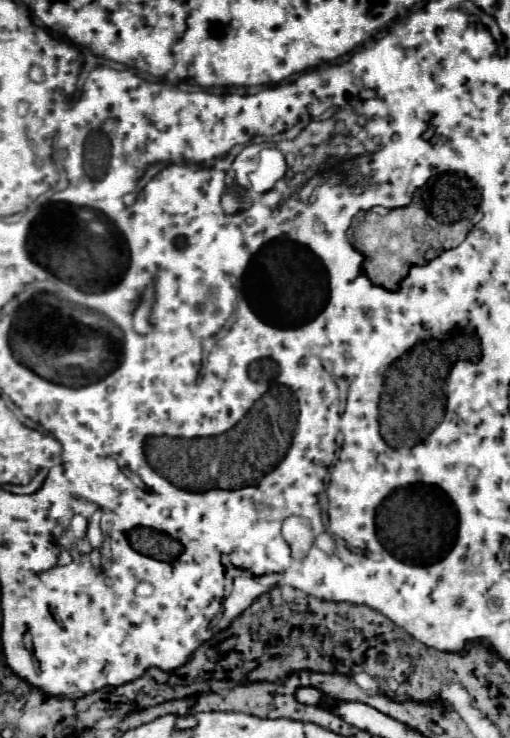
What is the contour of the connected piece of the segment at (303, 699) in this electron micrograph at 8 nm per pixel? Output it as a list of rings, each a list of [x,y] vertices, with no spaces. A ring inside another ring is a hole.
[[[310,687],[300,689],[296,693],[296,697],[298,697],[300,703],[306,703],[306,705],[320,705],[324,701],[324,695],[320,691],[316,691],[316,689],[310,689]]]

